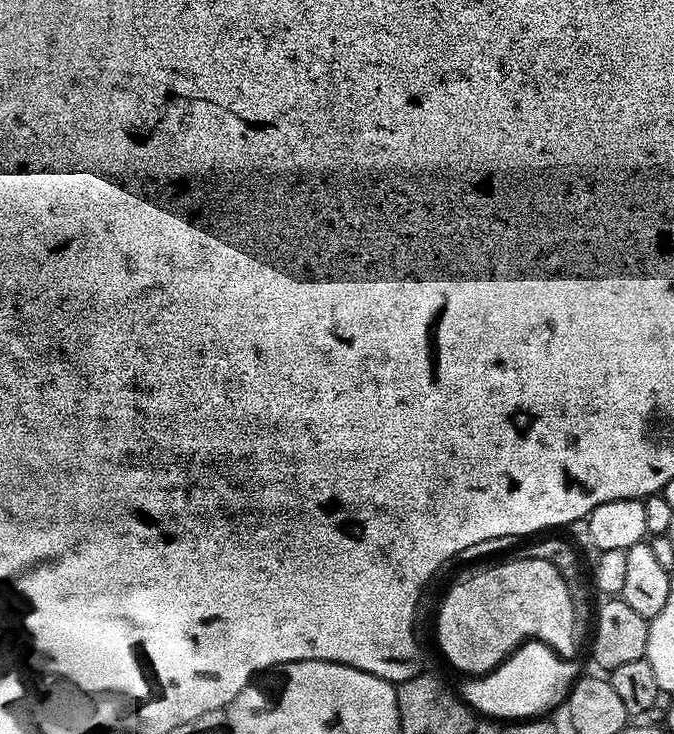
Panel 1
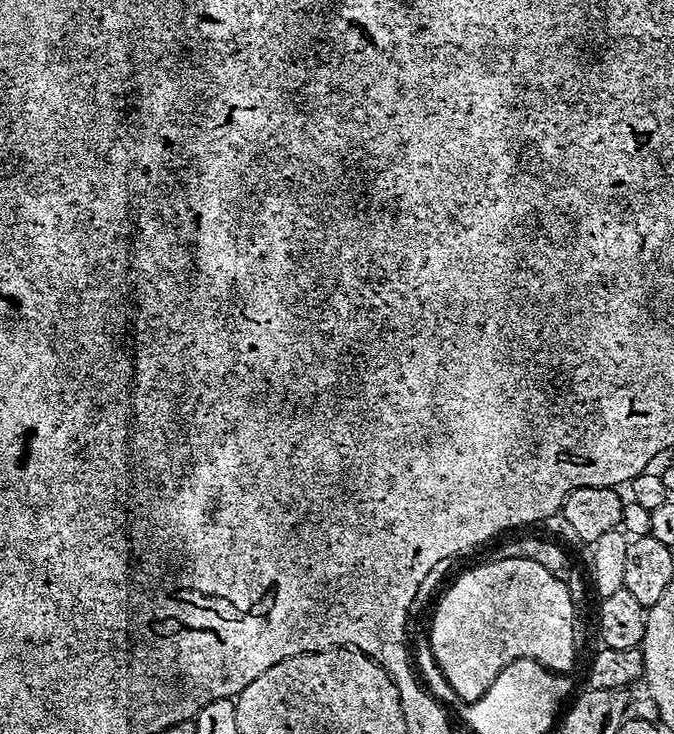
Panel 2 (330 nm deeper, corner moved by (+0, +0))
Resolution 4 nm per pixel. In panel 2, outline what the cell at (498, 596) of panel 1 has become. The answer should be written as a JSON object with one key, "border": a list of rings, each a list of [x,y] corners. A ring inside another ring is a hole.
{"border":[[[495,558],[489,564],[480,564],[477,568],[472,568],[469,572],[464,572],[448,589],[444,592],[444,597],[440,600],[440,605],[436,608],[436,613],[432,616],[432,637],[430,643],[433,646],[433,656],[437,660],[438,666],[445,675],[446,680],[453,687],[453,690],[464,702],[481,699],[491,684],[503,668],[510,666],[518,659],[530,659],[536,663],[540,663],[542,667],[548,668],[552,672],[568,674],[571,668],[576,664],[576,604],[572,601],[572,588],[567,584],[563,584],[558,578],[554,578],[554,574],[550,574],[550,570],[545,570],[543,566],[538,566],[538,562],[530,562],[526,558]]]}

